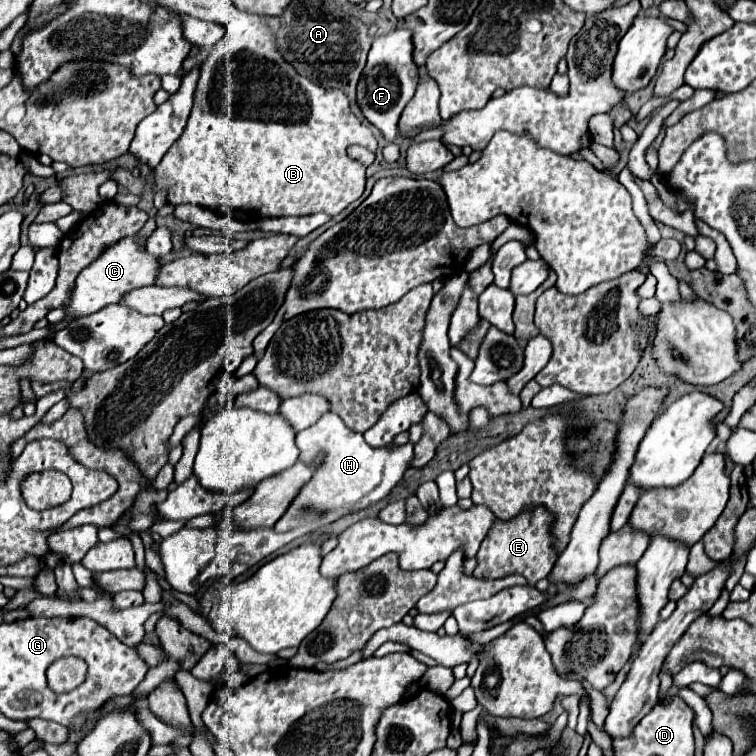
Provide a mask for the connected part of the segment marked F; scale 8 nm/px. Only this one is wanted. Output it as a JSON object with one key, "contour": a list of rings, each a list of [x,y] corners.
{"contour":[[[396,28],[384,36],[376,36],[368,54],[366,68],[358,82],[356,102],[364,118],[370,124],[374,124],[388,142],[394,142],[398,138],[398,120],[402,116],[402,110],[414,96],[416,82],[418,82],[418,66],[412,60],[410,30]]]}

